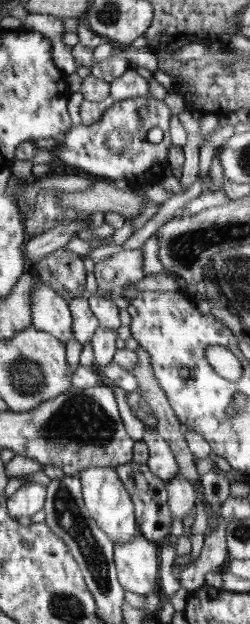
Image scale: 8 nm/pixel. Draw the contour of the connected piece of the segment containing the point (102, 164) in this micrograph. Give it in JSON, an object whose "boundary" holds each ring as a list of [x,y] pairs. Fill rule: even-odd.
{"boundary":[[[149,94],[109,102],[98,122],[89,126],[80,124],[60,138],[62,144],[51,151],[58,158],[50,163],[58,163],[66,173],[80,169],[97,181],[102,179],[114,182],[123,177],[133,187],[158,183],[170,168],[167,155],[172,145],[169,132],[172,116],[164,100]],[[154,127],[160,127],[163,131],[163,140],[156,144],[148,140],[148,131]]]}

